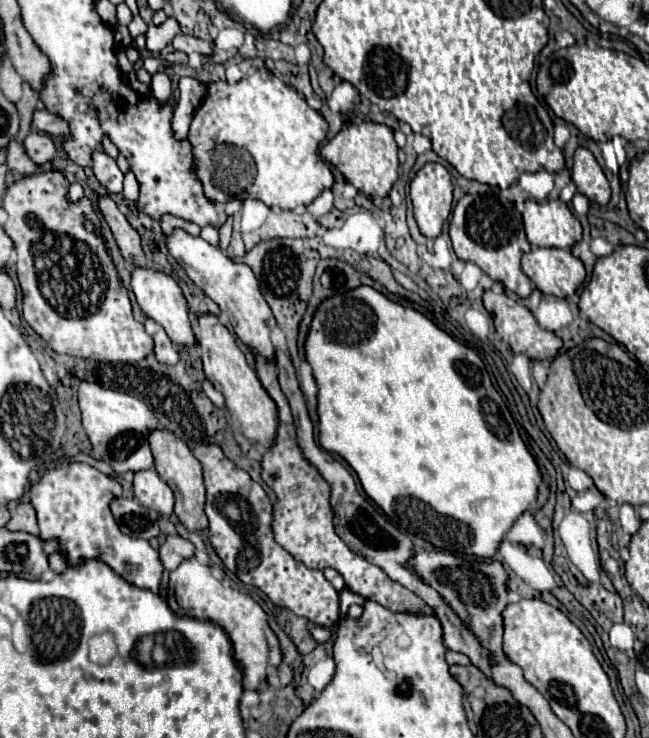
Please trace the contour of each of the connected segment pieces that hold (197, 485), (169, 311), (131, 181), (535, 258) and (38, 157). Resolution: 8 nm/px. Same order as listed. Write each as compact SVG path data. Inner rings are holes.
M155 428L149 432L149 446L155 460L157 474L169 484L169 488L175 494L175 514L185 524L187 530L207 530L207 516L203 512L205 504L205 486L203 486L203 474L199 460L191 454L189 446L175 436L167 428Z
M135 268L133 274L131 274L131 288L133 288L137 304L141 306L145 316L149 316L157 324L161 324L173 344L187 346L187 348L197 344L193 328L189 324L189 316L187 316L187 302L185 302L183 294L181 294L181 288L177 286L177 282L171 276L167 276L163 272L155 272L155 270Z
M129 172L129 174L125 176L125 186L123 186L123 196L125 196L127 200L137 200L137 196L139 196L139 184L137 184L137 180L135 180L133 172Z
M533 246L533 250L523 256L521 266L537 290L557 298L573 296L587 274L579 258L559 248Z
M31 132L23 140L23 148L25 148L27 156L35 164L43 164L47 160L53 160L53 156L55 156L55 144L53 144L53 140L51 140L51 136L47 136L43 132Z

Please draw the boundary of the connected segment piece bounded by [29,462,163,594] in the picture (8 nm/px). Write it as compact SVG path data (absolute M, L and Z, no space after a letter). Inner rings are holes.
M73 462L65 468L47 472L41 478L41 482L33 484L29 490L31 504L37 510L37 520L41 530L39 538L55 540L69 566L79 566L85 560L99 560L111 566L127 582L159 594L159 582L163 574L159 554L149 546L147 540L131 538L119 532L119 526L115 524L109 510L109 502L115 498L113 494L115 486L119 484L113 478L83 462ZM125 562L139 566L137 576L125 572Z

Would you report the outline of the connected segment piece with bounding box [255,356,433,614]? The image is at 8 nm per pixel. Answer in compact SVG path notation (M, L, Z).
M255 356L257 362L257 376L263 384L263 388L267 390L267 394L275 400L277 404L277 434L275 434L275 444L271 444L271 448L265 450L263 460L261 460L261 478L263 482L273 488L273 492L277 494L277 502L273 504L273 536L275 542L281 544L287 552L291 552L297 560L301 560L307 568L335 568L343 580L345 586L367 598L367 600L375 600L381 606L389 608L391 612L427 612L433 614L433 610L429 612L429 606L423 604L423 600L419 600L419 596L415 596L411 590L407 590L405 586L401 586L399 582L391 580L379 566L363 560L359 554L351 552L343 540L335 534L333 530L333 512L329 506L329 484L323 480L323 476L319 476L317 468L313 464L309 464L295 440L295 428L293 428L293 416L287 404L287 398L283 396L279 382L277 382L277 368L275 362L269 362L261 356Z

